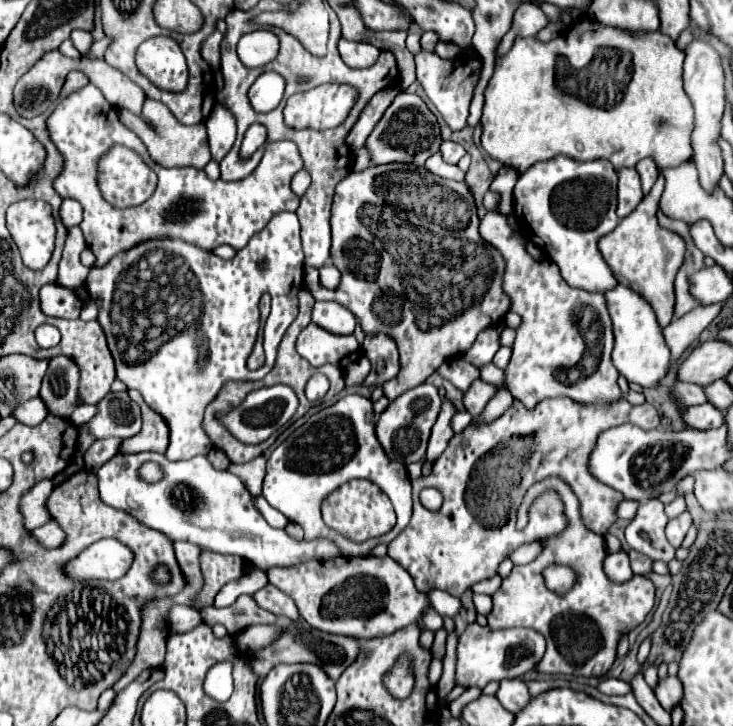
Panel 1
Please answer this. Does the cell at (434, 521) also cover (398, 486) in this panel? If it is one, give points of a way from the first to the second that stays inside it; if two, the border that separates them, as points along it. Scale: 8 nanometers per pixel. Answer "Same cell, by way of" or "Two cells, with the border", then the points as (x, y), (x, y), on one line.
Two cells, with the border (387, 545), (398, 534), (401, 534), (402, 530), (410, 523), (411, 513), (413, 512), (411, 481)

